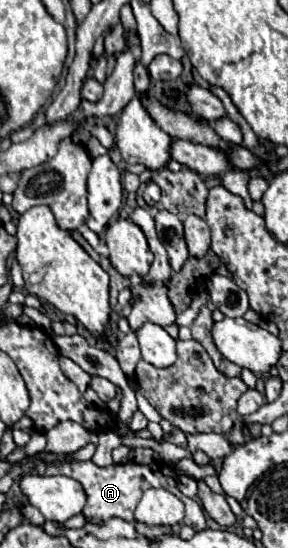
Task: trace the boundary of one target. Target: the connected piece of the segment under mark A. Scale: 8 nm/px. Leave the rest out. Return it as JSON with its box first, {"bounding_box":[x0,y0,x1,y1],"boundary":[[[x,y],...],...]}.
{"bounding_box":[46,460,206,532],"boundary":[[[92,460],[86,462],[64,462],[64,464],[48,464],[46,474],[62,474],[62,476],[70,476],[74,480],[78,480],[84,486],[86,492],[86,506],[82,510],[82,516],[86,518],[86,522],[106,522],[108,518],[122,518],[126,522],[134,522],[134,508],[138,504],[138,500],[142,498],[142,494],[148,488],[164,488],[168,492],[172,492],[174,496],[178,496],[184,506],[186,506],[186,516],[182,520],[182,526],[190,526],[196,532],[206,528],[206,516],[204,516],[204,508],[184,496],[178,490],[178,480],[176,480],[176,472],[172,466],[164,464],[164,462],[152,462],[152,464],[136,464],[136,462],[124,462],[124,464],[112,464],[112,466],[96,466]]]}

